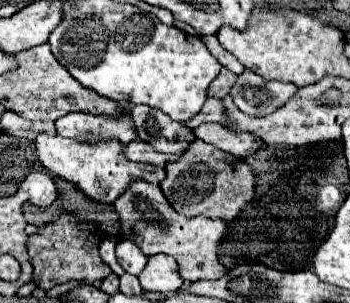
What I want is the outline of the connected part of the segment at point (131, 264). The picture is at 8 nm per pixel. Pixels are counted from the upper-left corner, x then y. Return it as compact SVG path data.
M124 237L116 241L116 257L126 273L140 273L148 263L148 257L140 251L140 247Z

